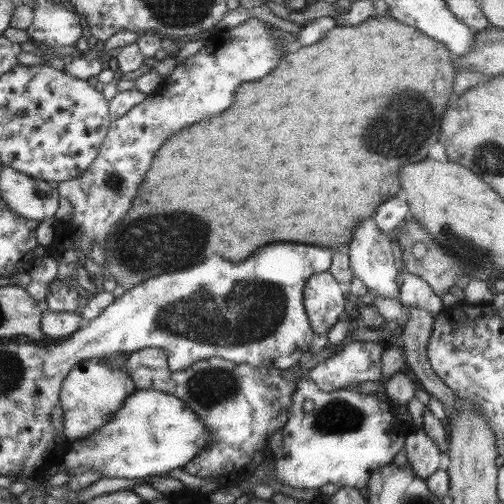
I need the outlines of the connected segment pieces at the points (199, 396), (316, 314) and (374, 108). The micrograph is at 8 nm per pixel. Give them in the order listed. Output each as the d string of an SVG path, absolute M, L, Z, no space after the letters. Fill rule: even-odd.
M146 348L141 351L135 351L127 354L124 361L125 370L133 377L139 390L159 390L159 392L170 393L173 396L187 404L195 416L198 416L199 422L207 428L207 431L213 436L211 444L204 452L199 452L195 458L191 459L186 465L183 465L183 472L199 476L199 478L211 478L211 476L229 476L229 458L231 458L231 482L235 483L237 472L243 470L243 464L251 461L253 452L259 450L263 454L268 452L269 438L274 430L283 428L287 422L287 415L290 412L291 397L295 392L297 381L295 376L301 372L295 369L281 371L279 369L258 367L254 368L245 364L234 364L223 358L211 356L208 360L201 360L191 364L191 367L183 371L174 371L169 369L166 362L167 354L162 349Z
M329 272L312 275L306 280L303 304L315 334L325 334L343 312L343 292Z
M385 14L369 16L357 26L331 28L321 40L281 56L278 66L261 80L247 82L243 84L243 88L235 88L239 92L235 92L235 100L233 100L235 108L231 108L231 112L223 112L223 116L217 116L215 120L205 120L205 124L195 124L195 128L193 124L191 127L181 128L177 134L162 143L158 152L155 152L153 160L155 164L153 162L150 164L151 172L147 172L147 180L144 175L139 184L135 204L129 216L121 220L108 237L104 248L103 269L113 276L116 284L128 291L135 288L135 285L157 275L176 272L191 264L201 264L203 256L211 256L211 252L217 252L225 260L241 262L255 248L269 242L297 242L297 244L314 245L332 251L345 249L352 240L352 231L357 224L363 218L370 218L381 202L393 198L401 188L398 178L399 168L421 162L427 157L429 146L437 142L439 126L442 124L441 116L450 100L451 84L455 77L456 66L446 45ZM167 218L171 220L173 230L179 230L179 236L169 236Z

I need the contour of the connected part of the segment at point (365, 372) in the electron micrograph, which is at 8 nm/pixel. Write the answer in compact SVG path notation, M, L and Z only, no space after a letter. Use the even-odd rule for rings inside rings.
M350 339L336 353L320 361L314 368L306 372L307 379L323 392L331 392L345 388L347 384L359 383L364 388L374 387L379 381L382 346L373 341Z

